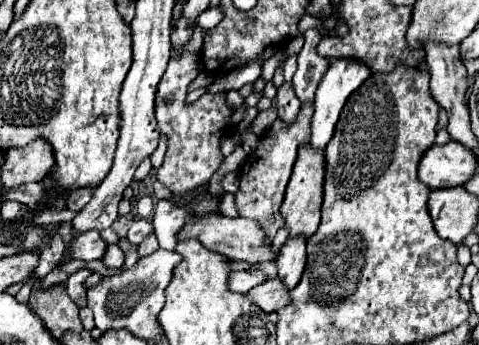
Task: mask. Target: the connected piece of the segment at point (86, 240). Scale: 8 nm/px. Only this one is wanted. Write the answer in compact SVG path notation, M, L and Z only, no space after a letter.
M60 223L58 229L48 233L48 239L52 239L56 233L64 239L66 249L70 249L72 259L82 259L82 261L94 261L102 259L106 251L106 243L100 239L98 231L84 231L84 233L74 233L70 227L72 223Z

